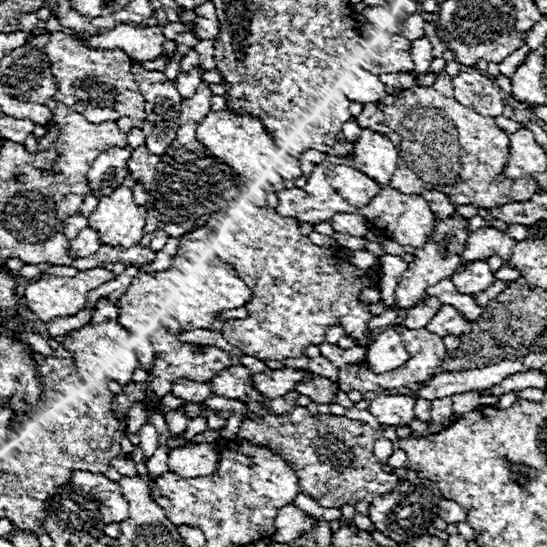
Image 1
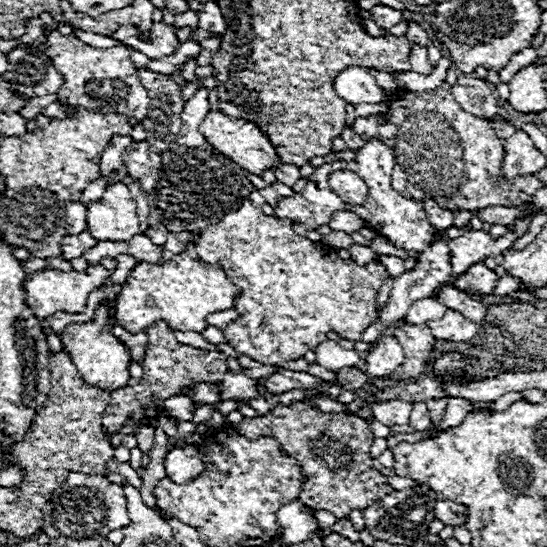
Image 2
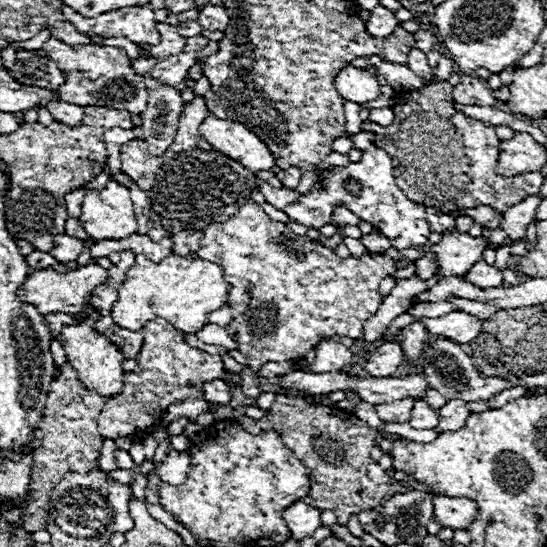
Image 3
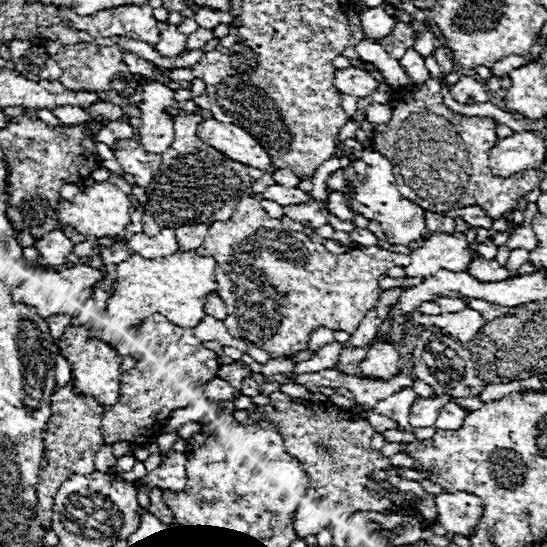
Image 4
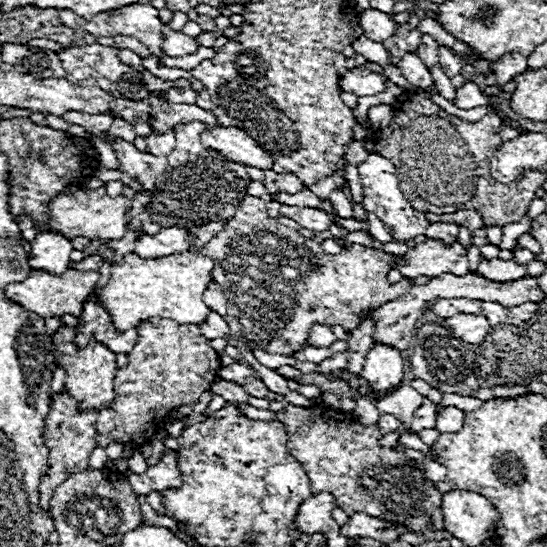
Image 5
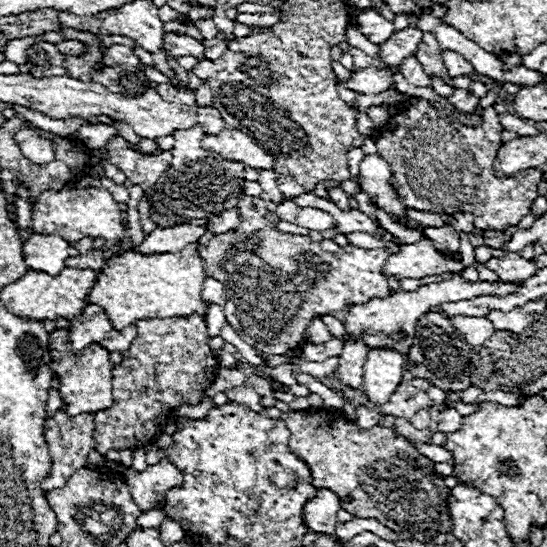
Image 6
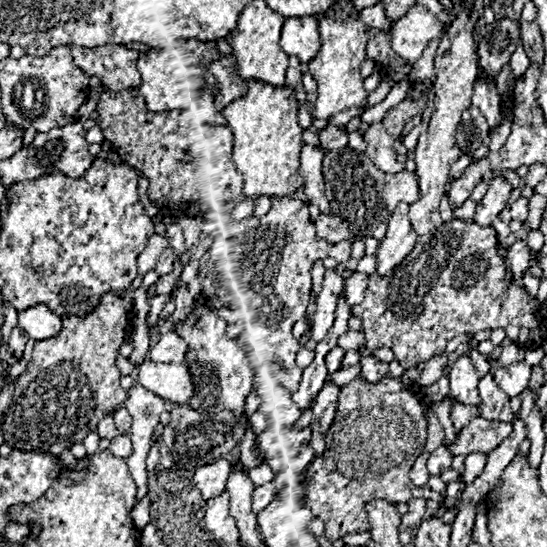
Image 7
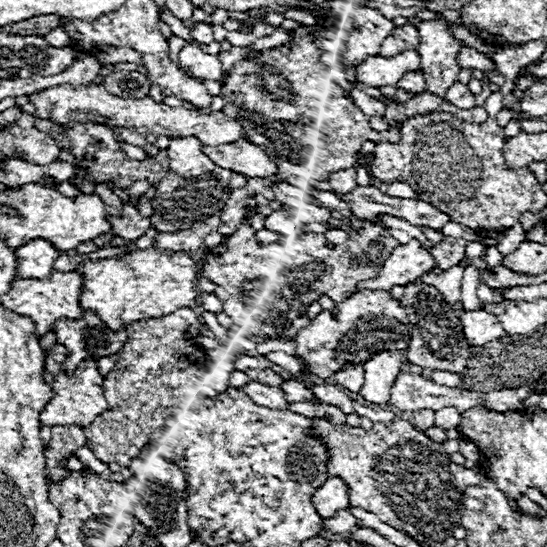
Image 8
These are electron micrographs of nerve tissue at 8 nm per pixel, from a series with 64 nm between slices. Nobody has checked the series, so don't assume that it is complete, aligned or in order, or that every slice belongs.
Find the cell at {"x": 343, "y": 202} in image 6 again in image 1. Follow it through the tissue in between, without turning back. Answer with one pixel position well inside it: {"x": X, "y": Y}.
{"x": 344, "y": 223}

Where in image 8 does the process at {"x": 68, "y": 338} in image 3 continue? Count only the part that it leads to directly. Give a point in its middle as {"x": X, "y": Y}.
{"x": 79, "y": 398}

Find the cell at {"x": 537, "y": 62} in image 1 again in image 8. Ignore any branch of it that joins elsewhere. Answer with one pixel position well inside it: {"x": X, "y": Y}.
{"x": 543, "y": 99}

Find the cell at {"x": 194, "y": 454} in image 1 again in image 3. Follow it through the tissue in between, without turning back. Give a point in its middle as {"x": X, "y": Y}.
{"x": 174, "y": 470}

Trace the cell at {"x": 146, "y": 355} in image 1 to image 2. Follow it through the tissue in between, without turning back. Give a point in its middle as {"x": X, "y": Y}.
{"x": 137, "y": 343}

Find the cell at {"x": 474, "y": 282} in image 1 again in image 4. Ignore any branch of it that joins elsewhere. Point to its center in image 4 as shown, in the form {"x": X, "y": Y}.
{"x": 488, "y": 271}

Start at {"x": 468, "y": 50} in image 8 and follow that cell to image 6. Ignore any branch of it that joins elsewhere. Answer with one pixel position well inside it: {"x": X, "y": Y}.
{"x": 458, "y": 66}

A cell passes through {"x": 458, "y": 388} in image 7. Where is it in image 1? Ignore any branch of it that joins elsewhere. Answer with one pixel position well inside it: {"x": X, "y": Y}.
{"x": 358, "y": 85}

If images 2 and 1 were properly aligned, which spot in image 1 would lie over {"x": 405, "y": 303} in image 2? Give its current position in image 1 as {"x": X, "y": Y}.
{"x": 408, "y": 300}

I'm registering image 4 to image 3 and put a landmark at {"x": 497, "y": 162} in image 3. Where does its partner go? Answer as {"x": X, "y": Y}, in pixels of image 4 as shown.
{"x": 494, "y": 160}

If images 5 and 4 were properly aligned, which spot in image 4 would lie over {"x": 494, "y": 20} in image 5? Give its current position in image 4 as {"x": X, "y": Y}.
{"x": 491, "y": 18}

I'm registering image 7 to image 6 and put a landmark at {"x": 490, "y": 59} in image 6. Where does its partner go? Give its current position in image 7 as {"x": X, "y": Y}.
{"x": 479, "y": 493}

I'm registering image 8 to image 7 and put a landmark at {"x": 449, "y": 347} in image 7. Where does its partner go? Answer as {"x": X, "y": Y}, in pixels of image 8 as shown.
{"x": 348, "y": 89}

